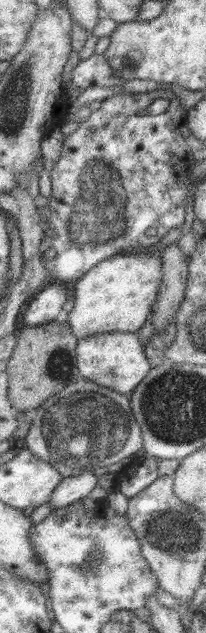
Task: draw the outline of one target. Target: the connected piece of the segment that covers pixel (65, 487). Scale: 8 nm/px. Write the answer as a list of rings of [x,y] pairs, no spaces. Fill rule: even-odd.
[[[86,472],[82,475],[65,477],[58,490],[56,490],[50,505],[52,508],[62,508],[84,498],[88,498],[91,491],[100,484],[100,477],[96,477],[94,473]]]

